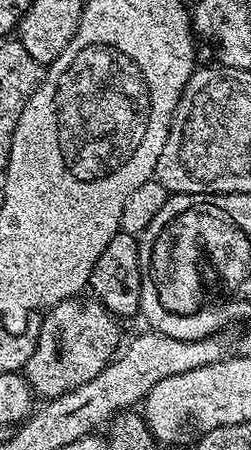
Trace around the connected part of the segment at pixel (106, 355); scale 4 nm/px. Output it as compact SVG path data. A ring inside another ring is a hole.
M97 298L82 299L62 300L42 316L36 350L24 369L35 397L54 400L84 386L84 382L92 382L115 359L123 343L119 317L112 315Z

